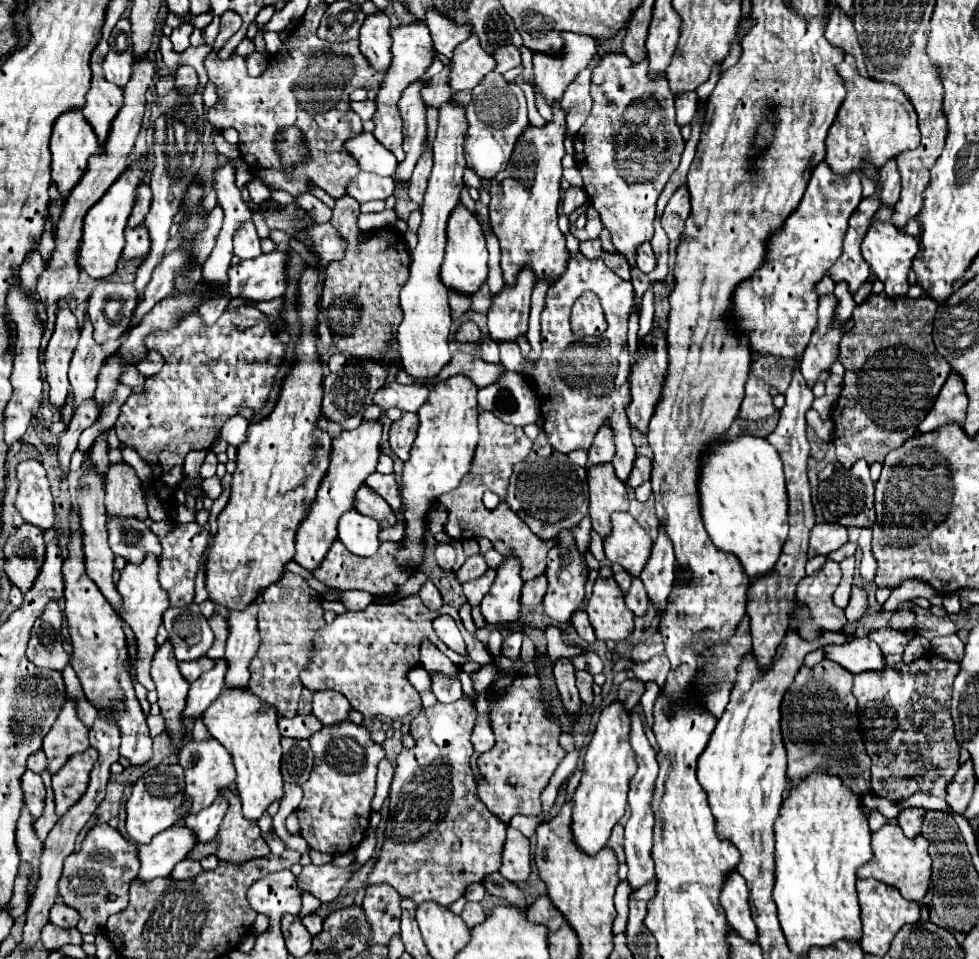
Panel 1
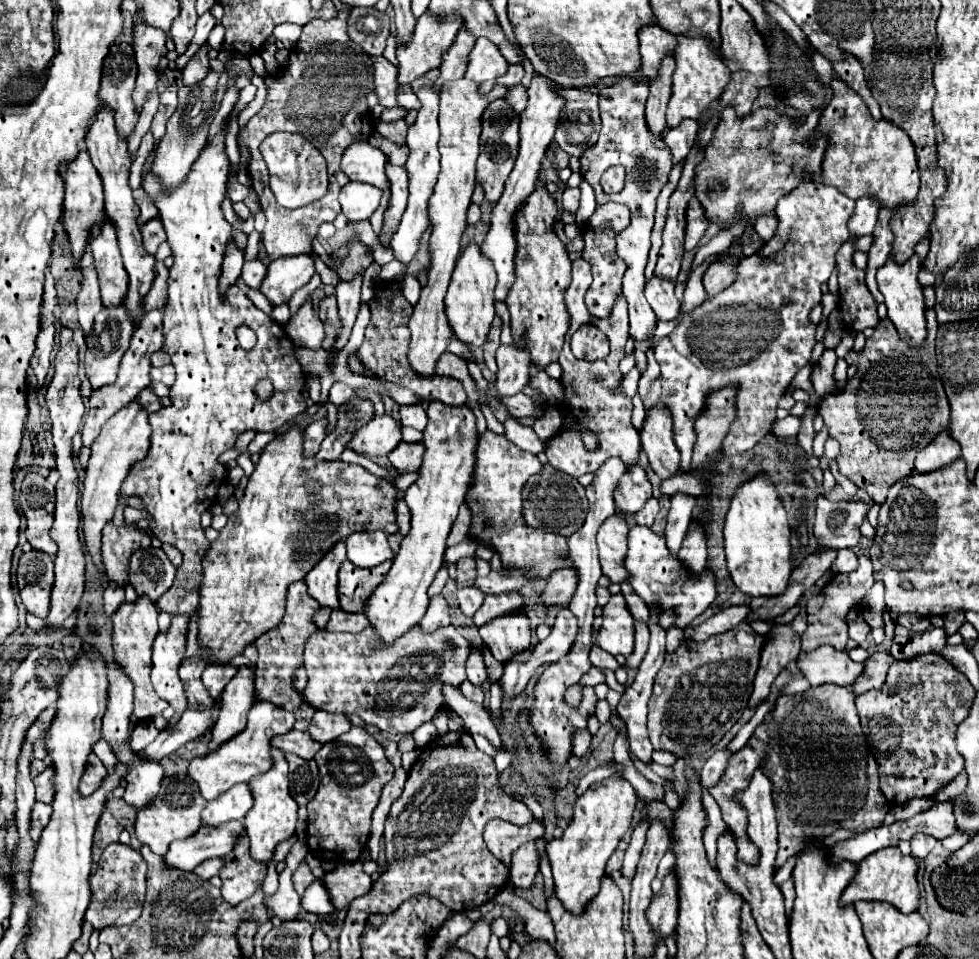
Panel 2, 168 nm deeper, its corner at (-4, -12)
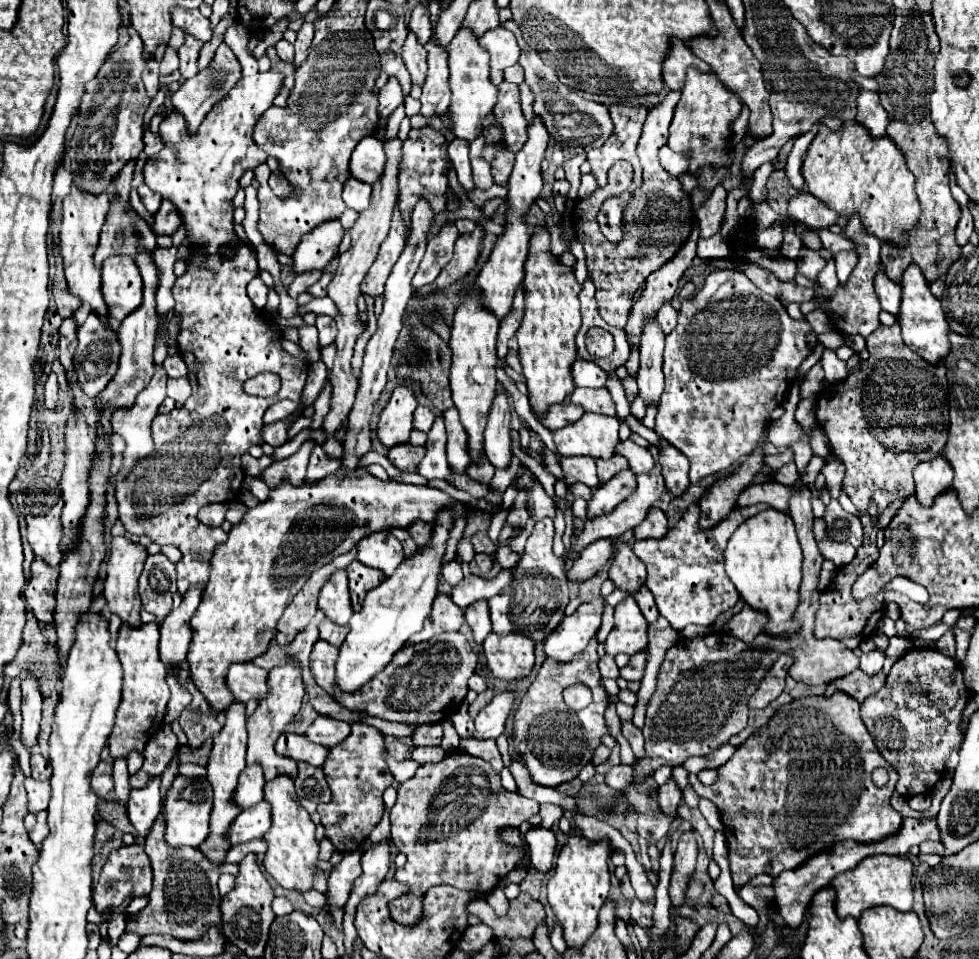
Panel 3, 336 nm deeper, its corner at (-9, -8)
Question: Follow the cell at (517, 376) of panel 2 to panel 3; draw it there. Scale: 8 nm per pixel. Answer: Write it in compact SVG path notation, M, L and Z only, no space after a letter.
M504 393L494 397L492 409L488 413L488 425L484 431L484 451L494 467L508 467L510 449L510 403Z

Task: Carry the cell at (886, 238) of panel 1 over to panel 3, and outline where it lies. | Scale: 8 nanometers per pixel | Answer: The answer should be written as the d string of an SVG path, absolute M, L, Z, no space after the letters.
M912 263L902 275L902 303L900 303L898 323L902 327L904 343L908 347L912 347L912 351L918 353L920 357L924 357L928 363L938 363L944 355L948 355L948 351L950 351L950 341L948 341L950 327L946 321L946 315L940 307L940 301L930 293L930 285L916 263Z

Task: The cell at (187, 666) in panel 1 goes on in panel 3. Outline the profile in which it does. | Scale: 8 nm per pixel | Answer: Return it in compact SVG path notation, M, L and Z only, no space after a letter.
M234 663L226 675L226 687L230 689L236 701L262 699L266 693L266 677L268 671L252 665L252 663Z

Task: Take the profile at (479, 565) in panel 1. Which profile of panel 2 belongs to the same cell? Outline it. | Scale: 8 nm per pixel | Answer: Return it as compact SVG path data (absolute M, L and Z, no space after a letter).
M461 587L457 599L459 599L459 609L463 611L465 617L473 617L475 611L483 605L483 593L475 587Z

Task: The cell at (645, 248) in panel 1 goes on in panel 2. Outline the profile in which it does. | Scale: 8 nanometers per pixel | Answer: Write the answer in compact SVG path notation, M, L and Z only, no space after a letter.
M651 277L651 281L645 285L645 297L659 321L677 319L681 303L677 301L677 297L673 293L673 283L659 279L659 277Z

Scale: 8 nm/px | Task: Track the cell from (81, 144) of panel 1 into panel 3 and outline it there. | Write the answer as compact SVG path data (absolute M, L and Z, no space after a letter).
M76 187L70 191L70 195L64 197L64 219L60 229L60 253L64 257L64 273L68 281L70 293L78 295L80 301L88 303L92 311L96 311L106 321L106 303L100 293L100 271L94 267L94 251L98 247L98 235L102 231L102 225L106 223L106 213L110 209L110 197L108 193L88 195L84 191L78 191Z

